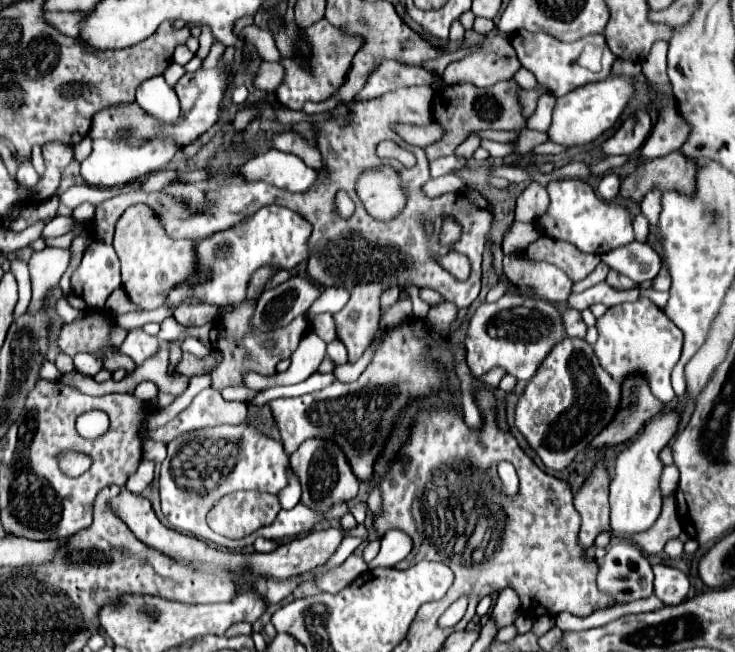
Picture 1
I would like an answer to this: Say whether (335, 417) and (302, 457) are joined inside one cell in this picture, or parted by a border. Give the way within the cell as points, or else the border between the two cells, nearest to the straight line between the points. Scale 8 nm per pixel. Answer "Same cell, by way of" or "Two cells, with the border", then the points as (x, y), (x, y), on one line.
Two cells, with the border (289, 456), (306, 439), (328, 438), (337, 442), (337, 446), (339, 446), (341, 452), (344, 452), (345, 458), (348, 458), (349, 463)

